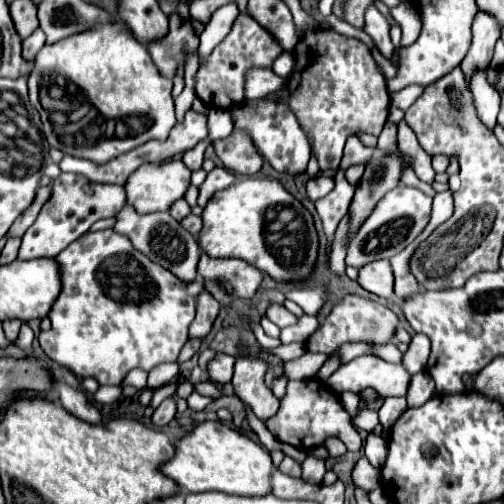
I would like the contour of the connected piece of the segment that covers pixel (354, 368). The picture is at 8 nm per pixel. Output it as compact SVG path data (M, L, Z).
M369 354L341 364L327 380L327 386L337 394L345 390L361 392L365 388L375 388L383 398L387 398L405 396L409 390L409 382L411 374L403 366L389 364L379 356Z

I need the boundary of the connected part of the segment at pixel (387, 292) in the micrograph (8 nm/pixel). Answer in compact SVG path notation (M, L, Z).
M377 260L377 262L365 264L359 270L357 282L365 290L381 298L393 298L393 270L389 266L389 260Z

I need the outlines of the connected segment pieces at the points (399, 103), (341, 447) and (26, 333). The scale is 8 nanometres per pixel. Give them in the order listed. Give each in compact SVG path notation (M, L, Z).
M411 84L407 88L391 92L391 106L395 106L395 108L399 108L399 110L405 112L417 100L417 96L421 92L423 92L423 86L417 86L417 84Z
M327 438L325 440L325 448L327 448L327 452L329 452L329 456L343 456L345 452L347 452L347 448L345 448L345 444L339 440L339 438Z
M24 322L21 325L19 336L14 341L14 345L21 349L25 349L32 344L34 338L35 336L32 329Z

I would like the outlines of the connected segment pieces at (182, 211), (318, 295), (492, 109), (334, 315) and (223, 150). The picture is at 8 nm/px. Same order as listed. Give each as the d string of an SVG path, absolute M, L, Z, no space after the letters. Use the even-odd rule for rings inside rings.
M185 200L175 202L175 204L171 206L171 210L169 210L169 214L171 214L173 218L177 218L177 220L183 220L185 216L189 216L189 212L191 212L191 206L189 206Z
M299 288L297 292L287 292L285 298L293 300L295 304L299 304L303 308L305 314L313 314L313 316L327 302L327 296L325 296L323 288Z
M479 70L473 74L471 78L471 88L475 92L475 100L477 100L477 112L479 118L483 122L489 124L489 128L493 130L497 124L497 110L499 110L499 94L493 90L493 86L489 86L487 82L487 70Z
M347 294L343 302L339 302L331 314L325 318L325 324L321 324L307 340L309 352L323 352L331 354L337 346L343 342L367 342L367 344L387 344L395 340L395 330L399 326L399 318L395 312L391 312L387 306L363 298L357 294Z
M233 130L233 134L229 138L217 140L215 152L223 160L225 168L229 168L237 174L251 176L263 164L263 158L257 152L257 148L253 146L253 142L249 142L249 138L245 138L245 134L241 134L237 130Z

